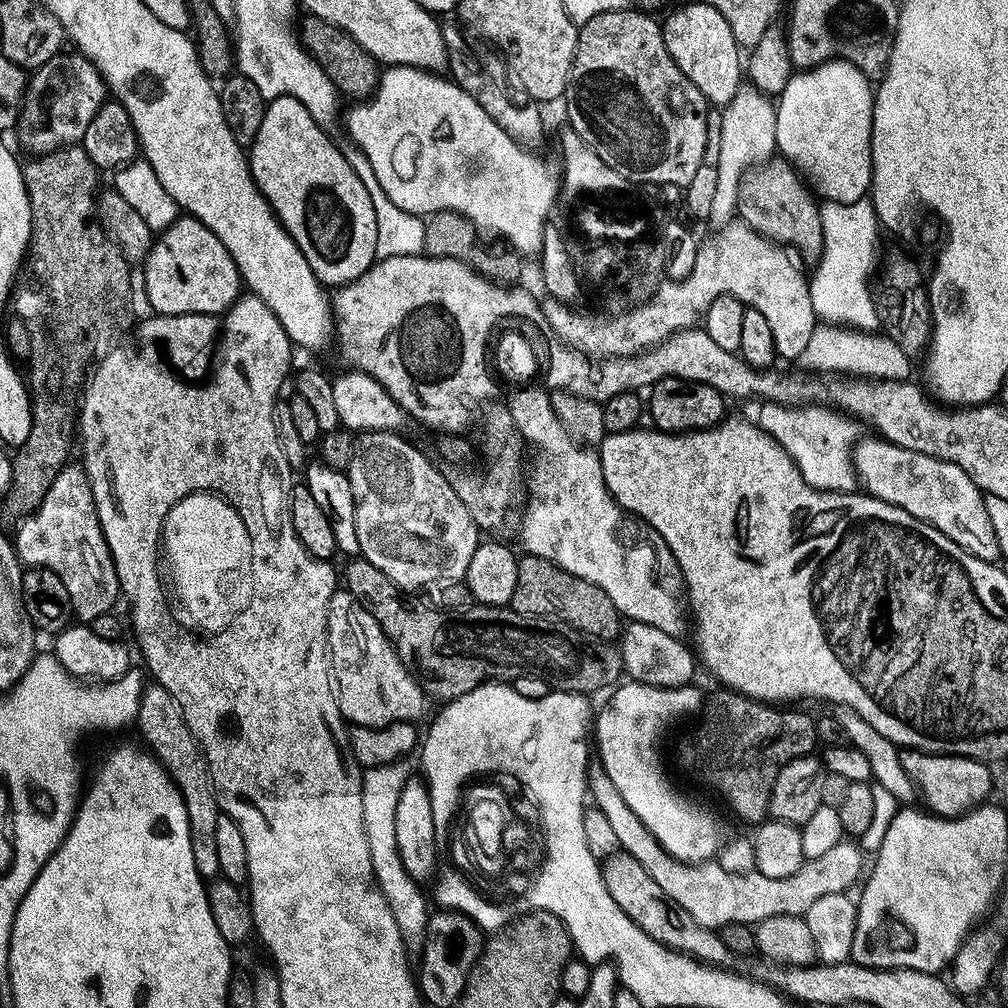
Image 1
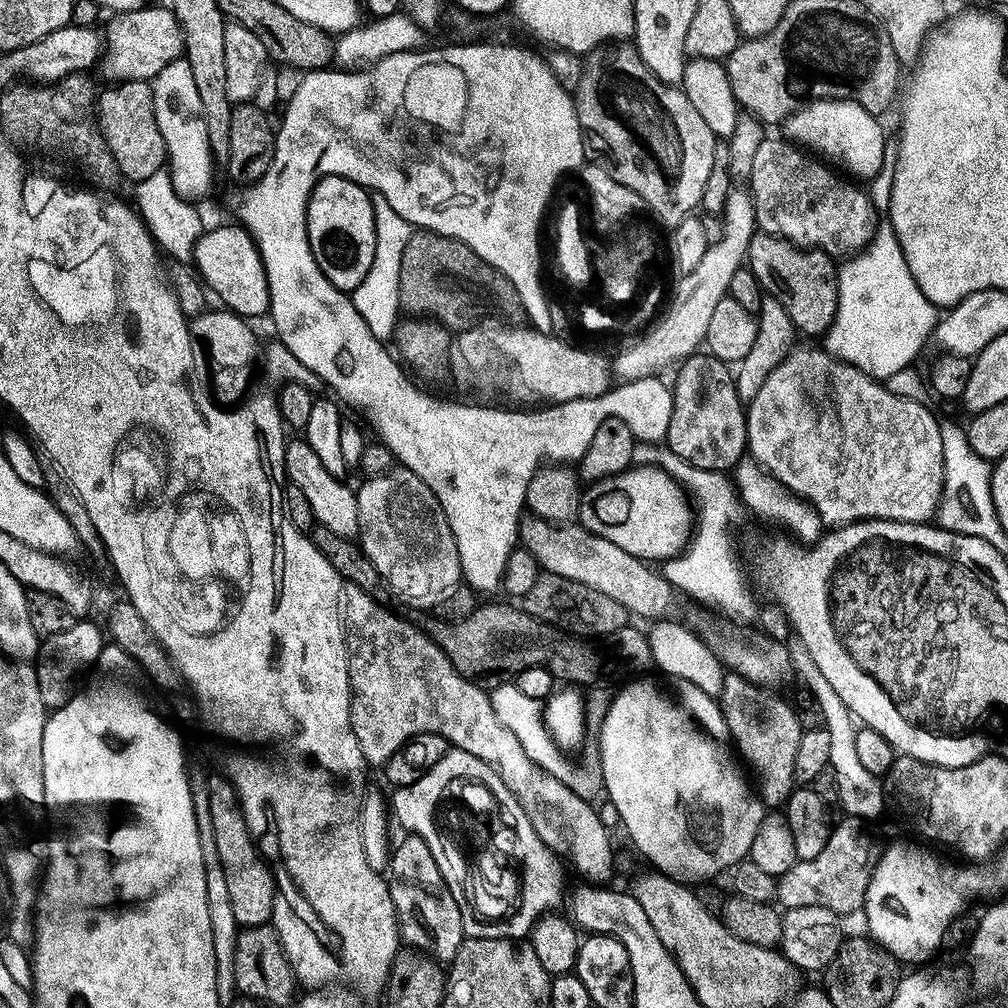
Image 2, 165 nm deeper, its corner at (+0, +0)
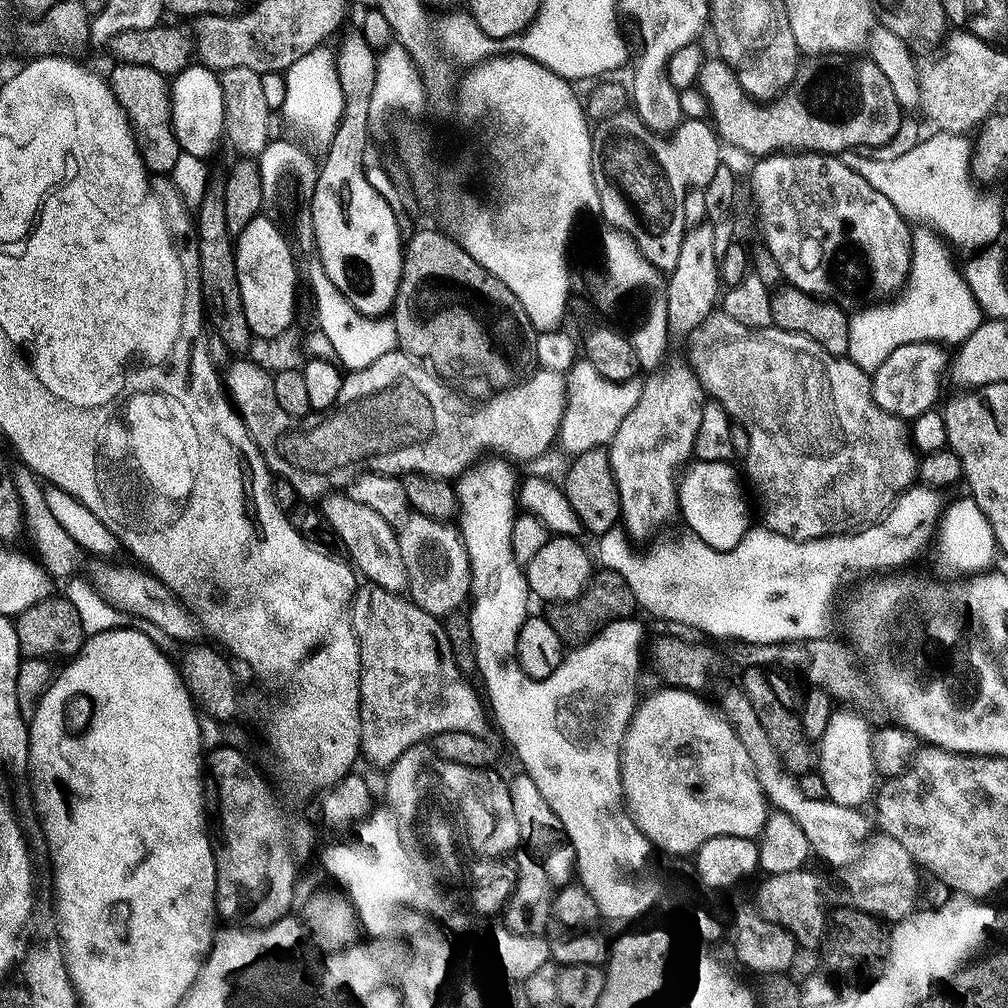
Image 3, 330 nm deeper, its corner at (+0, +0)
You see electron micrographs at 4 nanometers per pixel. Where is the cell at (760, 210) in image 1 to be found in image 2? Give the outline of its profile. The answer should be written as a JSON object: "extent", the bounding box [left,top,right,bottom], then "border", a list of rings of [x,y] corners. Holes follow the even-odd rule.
{"extent":[746,231,838,337],"border":[[[757,231],[752,237],[746,257],[747,267],[756,275],[762,289],[777,297],[781,306],[790,314],[790,322],[797,333],[823,337],[829,326],[836,320],[838,306],[838,264],[819,248],[800,248],[772,236],[768,232]]]}

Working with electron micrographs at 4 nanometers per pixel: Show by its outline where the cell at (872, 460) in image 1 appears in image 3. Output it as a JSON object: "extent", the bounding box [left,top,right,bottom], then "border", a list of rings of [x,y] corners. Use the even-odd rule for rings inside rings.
{"extent":[686,310,918,540],"border":[[[722,310],[713,311],[712,315],[707,316],[693,330],[689,340],[692,341],[688,344],[686,363],[696,375],[696,380],[704,387],[705,393],[715,403],[723,406],[733,421],[744,427],[749,435],[749,452],[746,457],[748,476],[752,479],[752,488],[756,491],[756,500],[760,503],[760,512],[764,515],[762,524],[765,527],[796,540],[849,533],[875,523],[904,491],[913,486],[918,476],[918,452],[910,439],[909,425],[900,417],[880,409],[875,404],[869,373],[863,372],[853,360],[830,354],[825,348],[818,346],[818,342],[797,332],[790,335],[786,330],[775,326],[751,328],[741,324],[735,325]]]}

